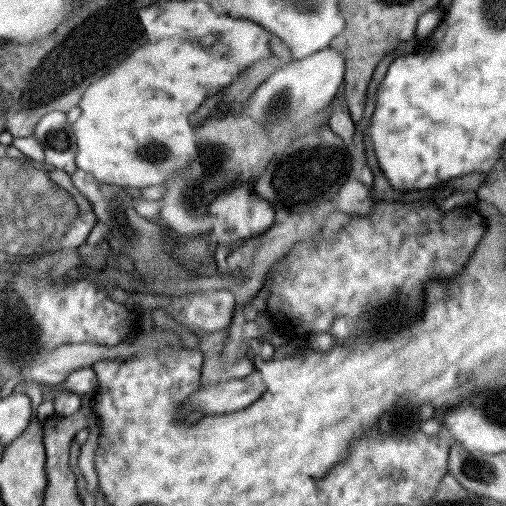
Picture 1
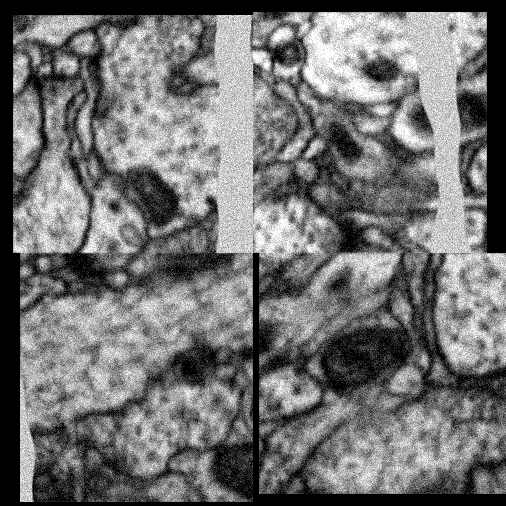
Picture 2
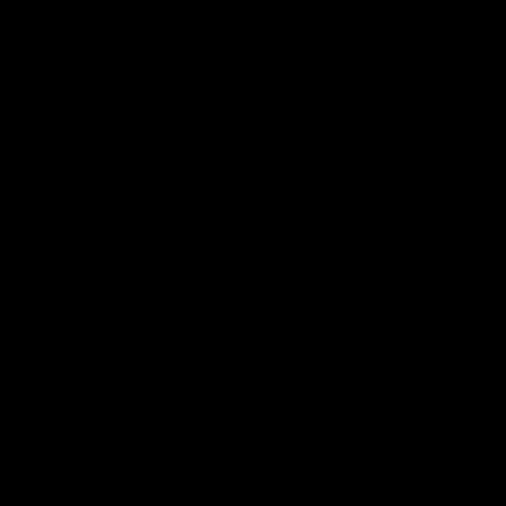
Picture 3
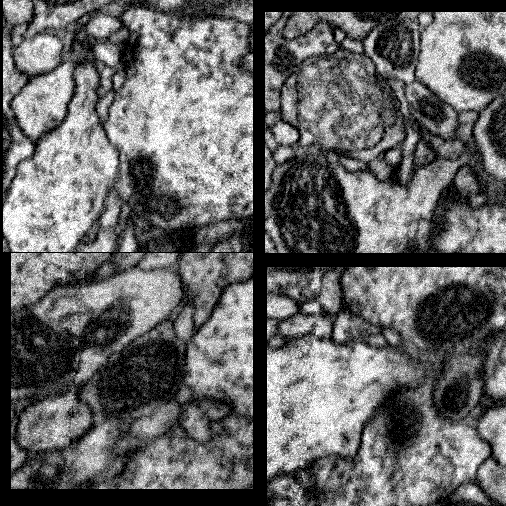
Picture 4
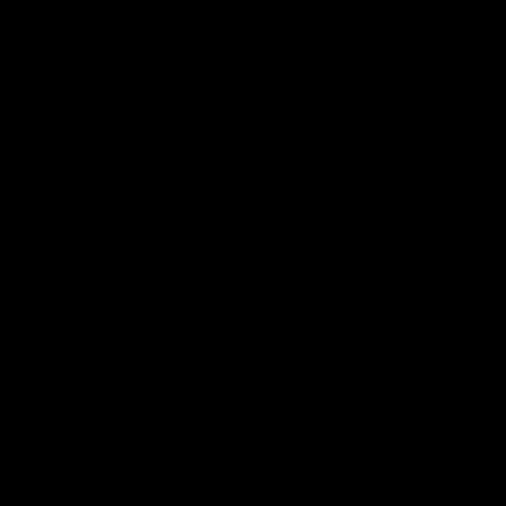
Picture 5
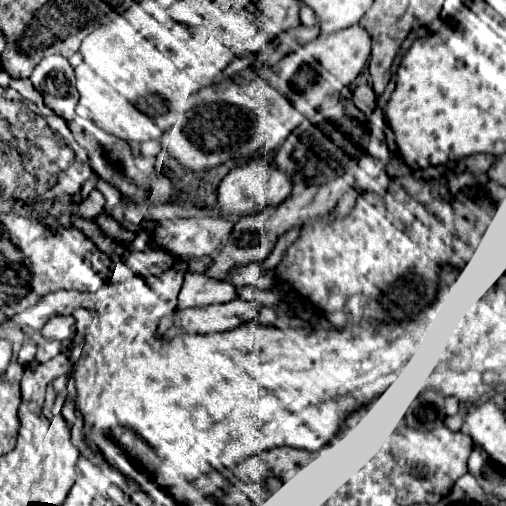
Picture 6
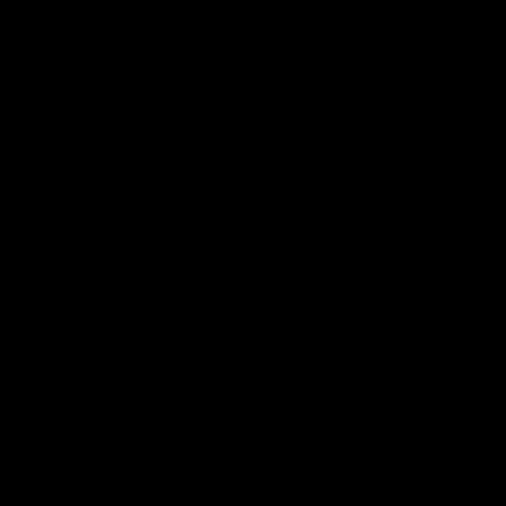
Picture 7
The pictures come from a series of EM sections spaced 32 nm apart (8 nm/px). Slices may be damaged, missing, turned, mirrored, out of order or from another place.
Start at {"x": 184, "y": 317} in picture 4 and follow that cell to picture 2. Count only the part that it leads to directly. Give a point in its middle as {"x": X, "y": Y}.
{"x": 402, "y": 309}

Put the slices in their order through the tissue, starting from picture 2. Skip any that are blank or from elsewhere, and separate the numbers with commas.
2, 1, 6, 4

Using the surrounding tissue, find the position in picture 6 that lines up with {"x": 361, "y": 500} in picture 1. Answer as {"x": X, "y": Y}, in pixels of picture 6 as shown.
{"x": 382, "y": 494}

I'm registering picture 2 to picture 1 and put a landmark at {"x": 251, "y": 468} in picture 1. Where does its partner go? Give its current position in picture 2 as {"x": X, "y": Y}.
{"x": 38, "y": 370}

